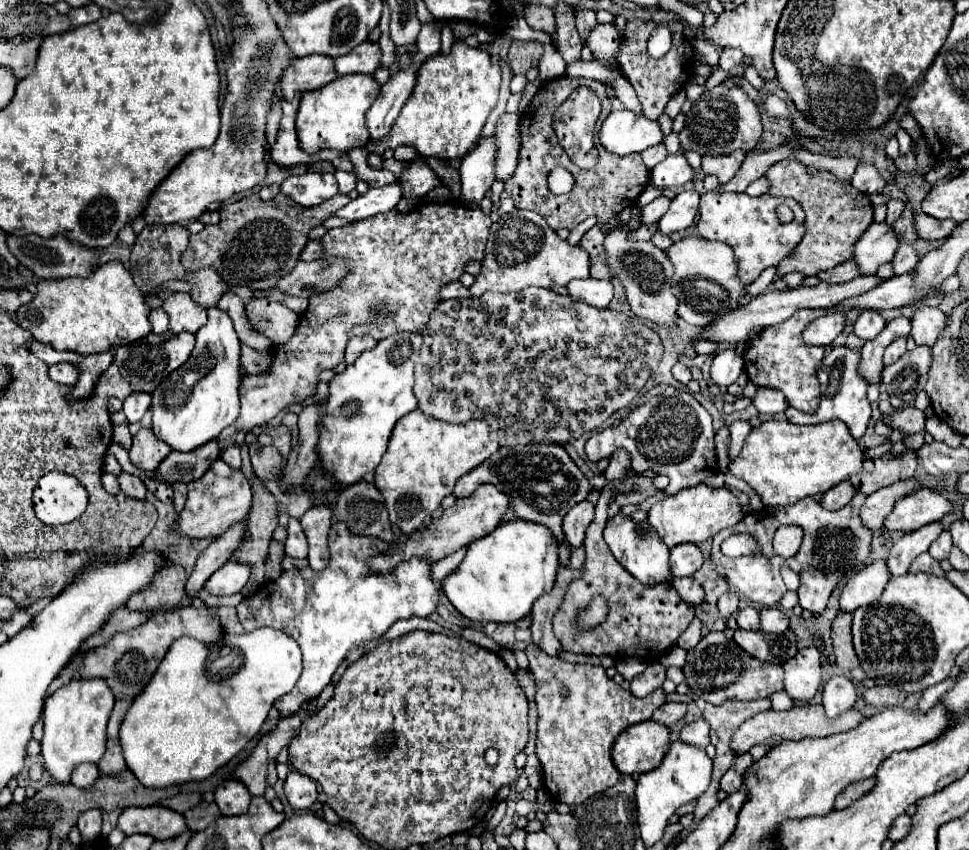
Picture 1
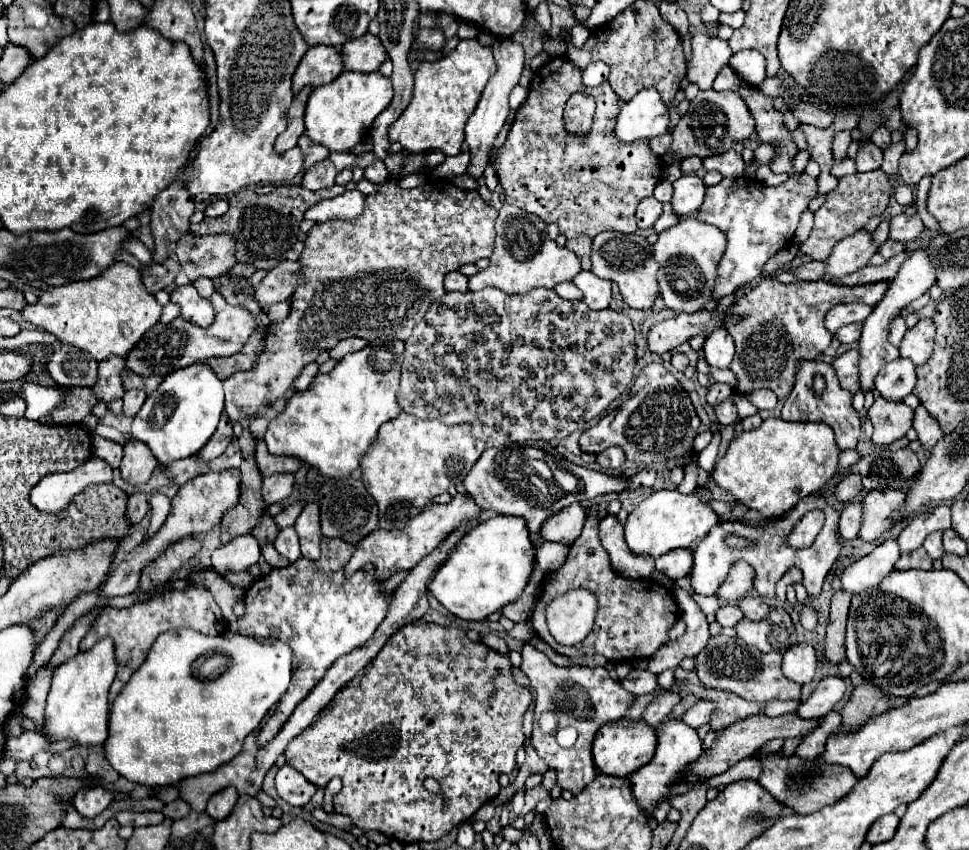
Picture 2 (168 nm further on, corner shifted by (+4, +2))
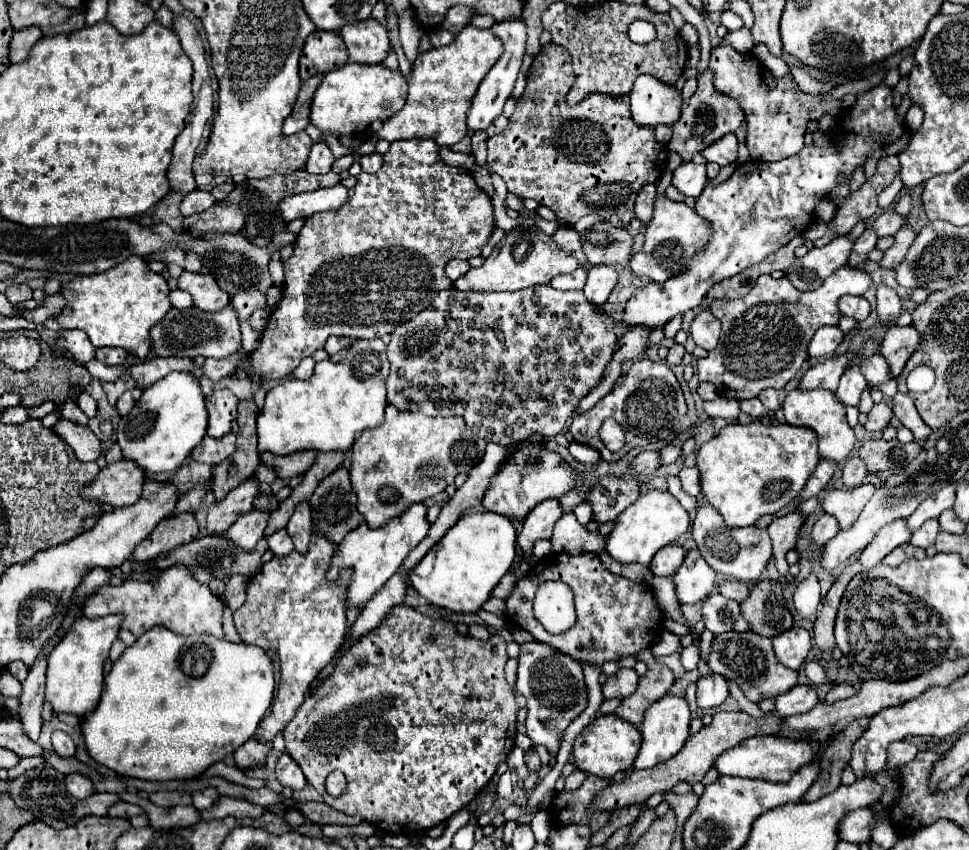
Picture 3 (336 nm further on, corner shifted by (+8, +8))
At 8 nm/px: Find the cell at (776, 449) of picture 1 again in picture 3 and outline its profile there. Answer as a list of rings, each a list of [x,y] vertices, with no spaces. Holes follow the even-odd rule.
[[[759,420],[747,426],[727,424],[719,436],[705,442],[697,452],[697,468],[703,476],[701,492],[731,528],[753,526],[759,516],[779,512],[799,496],[817,464],[817,434],[811,428],[791,424],[767,426]]]

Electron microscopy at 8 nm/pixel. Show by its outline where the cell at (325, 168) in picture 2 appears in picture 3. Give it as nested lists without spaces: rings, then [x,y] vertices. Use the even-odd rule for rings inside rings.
[[[313,144],[309,160],[305,164],[305,170],[309,174],[327,174],[331,170],[333,162],[335,162],[335,158],[327,144]]]

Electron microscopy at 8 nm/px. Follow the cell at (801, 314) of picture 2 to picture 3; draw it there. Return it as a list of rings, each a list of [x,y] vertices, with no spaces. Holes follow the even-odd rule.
[[[843,266],[811,292],[797,290],[787,276],[773,280],[765,274],[757,278],[745,298],[715,300],[709,310],[721,320],[723,332],[719,346],[697,362],[699,380],[713,382],[719,396],[733,400],[755,398],[763,388],[781,390],[809,358],[807,346],[815,330],[839,322],[839,310],[835,306],[837,298],[843,294],[863,296],[871,284],[873,280],[865,270]]]

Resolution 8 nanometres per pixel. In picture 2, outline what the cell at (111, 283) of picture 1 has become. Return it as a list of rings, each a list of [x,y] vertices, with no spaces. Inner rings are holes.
[[[117,262],[97,278],[47,288],[39,296],[39,302],[35,306],[27,304],[21,314],[25,320],[45,328],[67,344],[75,344],[101,362],[115,354],[127,354],[159,322],[161,306],[147,292],[141,272],[125,262]]]

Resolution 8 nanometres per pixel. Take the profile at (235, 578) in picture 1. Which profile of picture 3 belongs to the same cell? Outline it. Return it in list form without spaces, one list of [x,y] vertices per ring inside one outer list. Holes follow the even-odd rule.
[[[251,510],[249,514],[243,514],[243,518],[239,518],[233,526],[229,526],[229,530],[225,530],[221,536],[227,538],[229,542],[233,542],[235,546],[243,548],[245,552],[253,552],[257,542],[263,538],[267,518],[269,518],[269,514]]]

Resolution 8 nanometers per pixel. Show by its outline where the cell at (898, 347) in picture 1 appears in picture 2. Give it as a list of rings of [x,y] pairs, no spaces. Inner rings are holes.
[[[895,316],[895,318],[891,320],[891,326],[889,326],[889,342],[895,344],[895,346],[899,346],[901,340],[903,340],[905,330],[907,330],[907,326],[905,326],[903,316]]]

